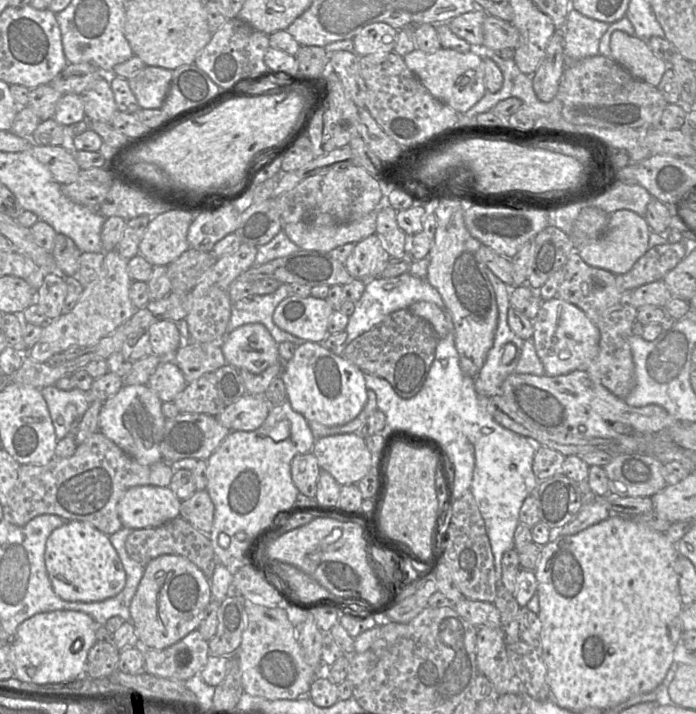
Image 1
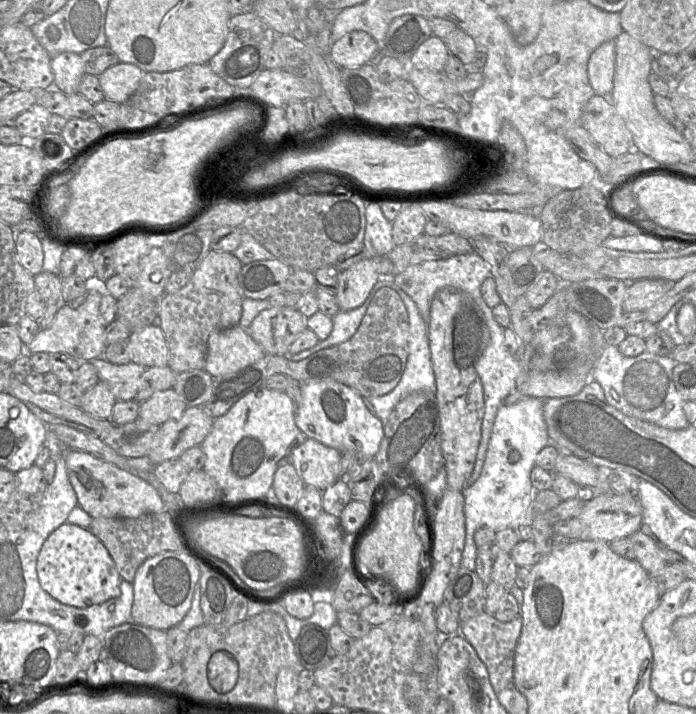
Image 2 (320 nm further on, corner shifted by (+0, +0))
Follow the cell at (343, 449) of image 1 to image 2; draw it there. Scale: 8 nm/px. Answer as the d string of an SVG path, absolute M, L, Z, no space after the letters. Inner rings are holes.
M313 438L295 447L289 461L306 486L324 491L340 478L340 452Z

